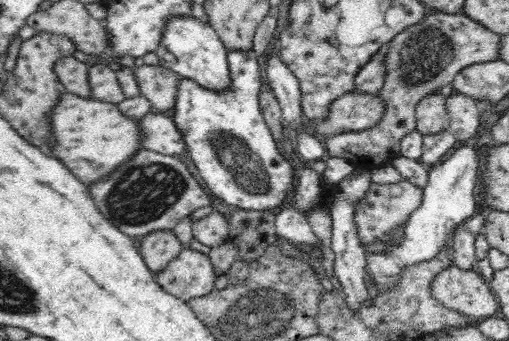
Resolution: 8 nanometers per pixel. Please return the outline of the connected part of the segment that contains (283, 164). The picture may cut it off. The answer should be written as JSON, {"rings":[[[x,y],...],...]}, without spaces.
{"rings":[[[231,49],[228,51],[227,60],[233,77],[233,86],[227,92],[217,94],[201,88],[193,81],[182,78],[173,108],[173,117],[185,137],[193,163],[217,199],[221,198],[230,207],[235,206],[247,211],[269,213],[281,210],[283,206],[289,204],[289,198],[295,196],[296,170],[293,170],[291,162],[285,158],[283,151],[278,147],[258,103],[261,77],[257,52],[254,49]]]}

